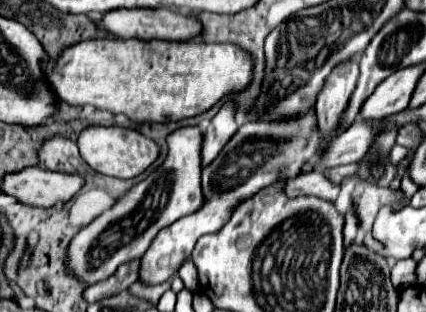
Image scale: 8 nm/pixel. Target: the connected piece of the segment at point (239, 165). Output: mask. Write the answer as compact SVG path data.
M315 108L311 112L303 112L299 120L279 120L279 124L267 124L265 120L257 120L241 126L221 154L203 168L203 194L207 204L187 216L171 224L157 234L151 248L141 258L141 280L145 284L161 284L175 276L179 266L191 256L195 242L203 234L217 232L227 224L231 212L239 206L241 200L251 198L259 190L271 186L275 180L289 180L299 174L299 168L315 158L315 148L319 148L319 128L315 128Z

